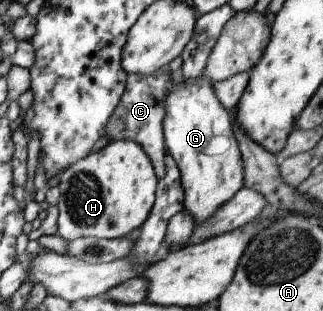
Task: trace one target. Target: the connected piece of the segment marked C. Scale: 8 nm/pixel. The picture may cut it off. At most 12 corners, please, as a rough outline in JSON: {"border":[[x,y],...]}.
{"border":[[127,74],[103,137],[128,139],[162,178],[162,119],[175,74]]}

